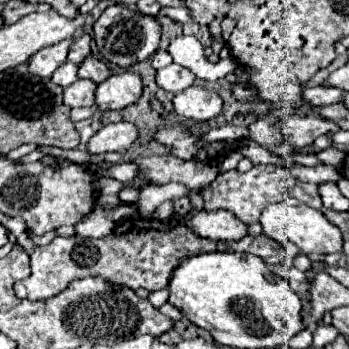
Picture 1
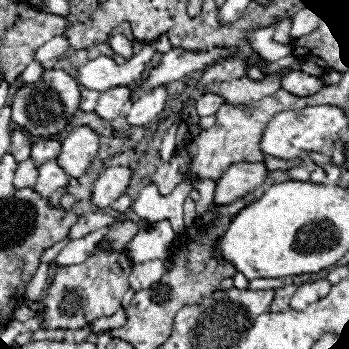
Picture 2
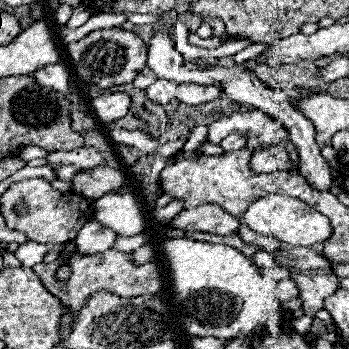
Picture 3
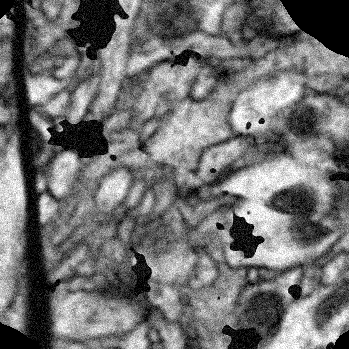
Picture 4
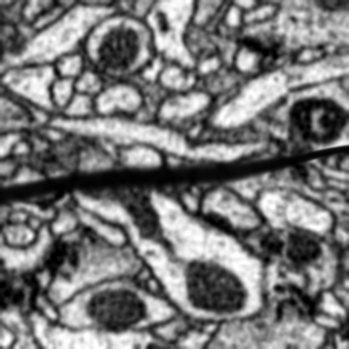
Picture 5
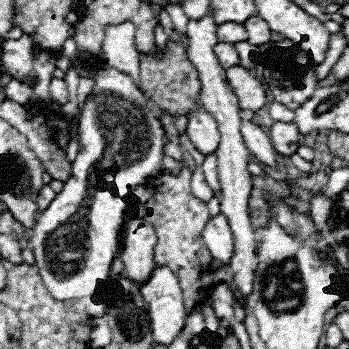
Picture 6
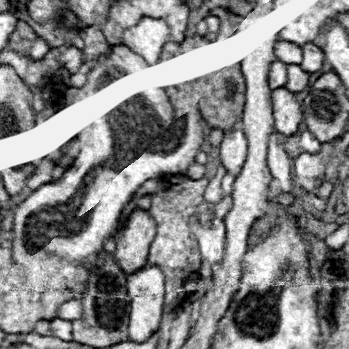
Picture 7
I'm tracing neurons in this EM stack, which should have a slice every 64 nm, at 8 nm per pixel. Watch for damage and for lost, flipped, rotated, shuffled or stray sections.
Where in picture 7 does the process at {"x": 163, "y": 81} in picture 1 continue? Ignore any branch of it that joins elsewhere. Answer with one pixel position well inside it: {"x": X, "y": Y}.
{"x": 309, "y": 170}

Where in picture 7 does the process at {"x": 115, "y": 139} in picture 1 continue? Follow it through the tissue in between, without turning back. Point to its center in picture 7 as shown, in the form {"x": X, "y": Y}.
{"x": 232, "y": 151}

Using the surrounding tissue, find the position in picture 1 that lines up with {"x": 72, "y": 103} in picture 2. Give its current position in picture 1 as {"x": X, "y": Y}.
{"x": 145, "y": 51}

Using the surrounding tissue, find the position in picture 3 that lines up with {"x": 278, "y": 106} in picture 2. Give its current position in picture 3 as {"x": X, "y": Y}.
{"x": 286, "y": 186}

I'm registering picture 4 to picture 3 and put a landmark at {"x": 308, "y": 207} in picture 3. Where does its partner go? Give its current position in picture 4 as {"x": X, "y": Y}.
{"x": 269, "y": 75}

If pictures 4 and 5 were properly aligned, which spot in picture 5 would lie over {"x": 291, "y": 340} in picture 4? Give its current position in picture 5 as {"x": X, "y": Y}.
{"x": 114, "y": 348}

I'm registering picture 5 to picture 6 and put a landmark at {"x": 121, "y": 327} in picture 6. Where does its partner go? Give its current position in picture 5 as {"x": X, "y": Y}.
{"x": 300, "y": 259}

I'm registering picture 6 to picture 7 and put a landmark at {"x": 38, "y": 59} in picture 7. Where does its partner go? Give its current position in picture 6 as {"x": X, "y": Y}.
{"x": 25, "y": 103}

